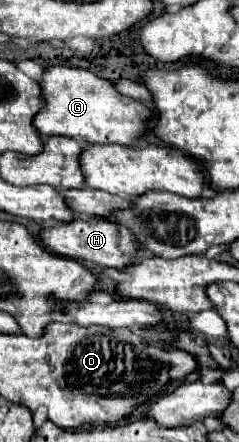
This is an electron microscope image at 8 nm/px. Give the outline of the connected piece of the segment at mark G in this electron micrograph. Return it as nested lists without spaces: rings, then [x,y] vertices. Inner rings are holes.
[[[49,64],[43,68],[43,78],[41,78],[39,86],[41,86],[41,98],[43,98],[45,106],[43,106],[43,110],[39,110],[33,116],[33,126],[37,128],[37,132],[41,136],[55,136],[57,134],[57,136],[77,138],[77,140],[83,140],[89,144],[107,144],[107,142],[131,144],[135,138],[139,138],[143,134],[143,130],[147,128],[145,122],[153,114],[151,108],[147,108],[143,102],[137,102],[133,98],[119,94],[109,80],[95,76],[93,72],[89,72],[85,68]]]

